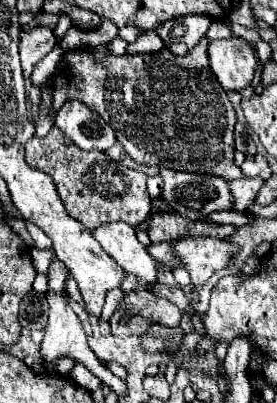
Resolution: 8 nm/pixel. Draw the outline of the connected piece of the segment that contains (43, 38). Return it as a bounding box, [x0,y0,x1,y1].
[20,26,54,78]

